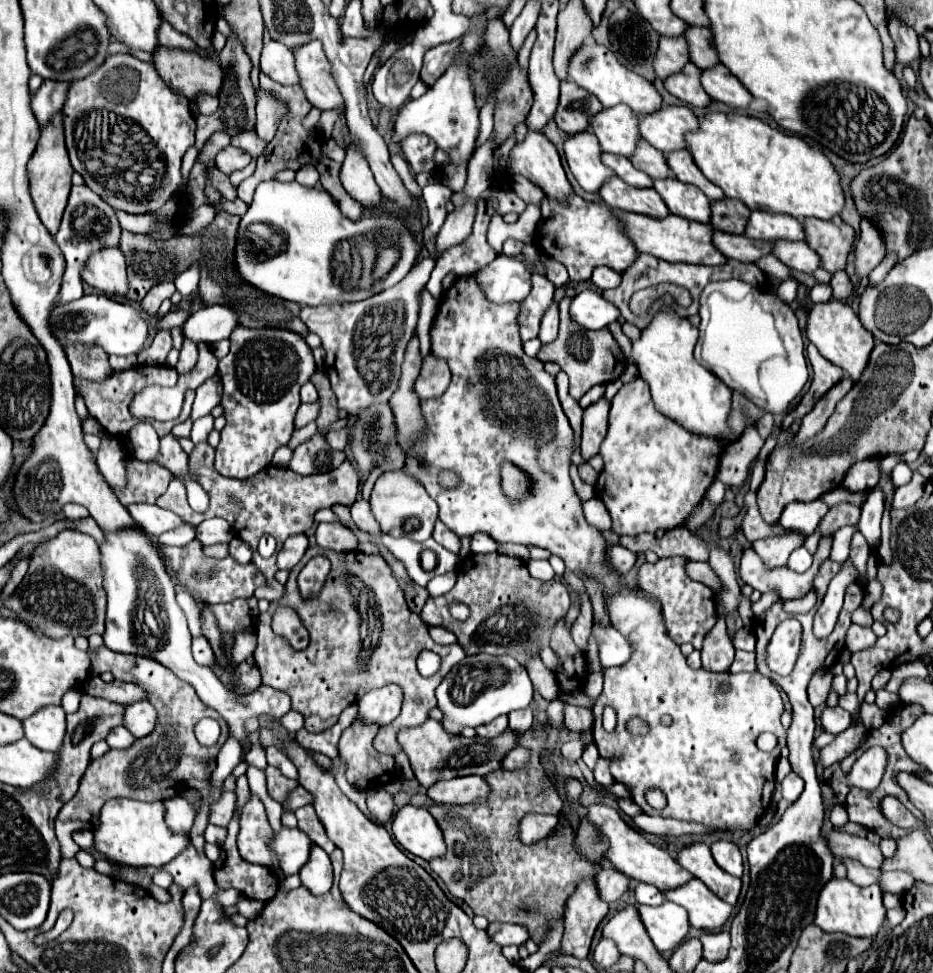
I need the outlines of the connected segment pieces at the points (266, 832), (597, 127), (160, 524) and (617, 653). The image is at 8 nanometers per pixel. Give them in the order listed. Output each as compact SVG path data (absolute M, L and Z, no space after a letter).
M259 798L249 800L241 812L241 830L237 836L239 854L245 862L261 864L269 868L279 868L277 856L273 856L273 850L269 848L269 836L273 834L265 808Z
M619 104L615 108L605 108L603 112L591 118L591 130L599 138L603 152L617 154L617 156L633 156L637 140L641 138L637 128L637 114Z
M129 504L125 508L131 514L131 518L153 536L161 536L163 532L183 524L179 516L175 516L171 510L159 508L157 504Z
M593 620L591 626L591 634L597 640L599 646L599 660L603 668L611 668L611 666L621 666L629 660L631 656L631 644L627 642L625 636L621 636L621 632L617 632L613 626L599 626Z

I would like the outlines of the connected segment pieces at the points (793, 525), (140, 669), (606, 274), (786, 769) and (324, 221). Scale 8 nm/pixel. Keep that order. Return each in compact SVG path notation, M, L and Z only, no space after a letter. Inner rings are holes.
M821 499L805 502L805 504L793 502L785 506L779 524L787 529L795 529L811 535L828 511L829 507Z
M101 646L97 652L91 652L91 674L103 674L111 672L117 680L139 684L145 692L149 702L157 708L159 720L157 728L145 736L139 738L131 748L127 750L109 750L103 758L93 760L81 778L77 794L61 808L61 812L55 818L55 834L61 844L61 858L73 858L77 848L71 838L77 830L97 830L99 824L99 812L103 804L111 798L133 798L133 800L169 800L173 796L181 796L185 790L171 790L171 788L197 788L203 796L209 792L207 784L207 760L215 758L219 748L229 736L225 720L221 716L205 706L199 696L195 694L193 686L179 680L169 668L157 664L151 658L143 656L131 656L131 654L119 654L105 646ZM201 718L213 718L221 724L221 742L205 748L197 742L193 728Z
M597 266L593 270L593 278L591 282L599 288L599 290L609 290L609 288L617 288L621 284L621 274L615 272L609 266Z
M787 746L781 751L781 756L779 757L776 764L776 781L781 783L783 779L792 771L791 765L788 760L789 750Z
M269 180L257 186L255 198L249 204L249 210L241 218L237 230L237 252L235 252L235 268L241 274L245 284L281 298L295 302L299 306L319 306L319 304L335 304L335 302L357 302L365 300L375 294L375 290L351 289L345 291L341 285L333 283L332 265L333 248L342 240L350 240L370 232L380 232L391 235L395 246L405 256L405 248L419 248L413 240L411 232L403 228L401 220L391 214L379 214L365 210L359 222L347 220L335 200L323 188L305 188L297 182L279 182ZM253 222L271 224L285 232L287 236L287 250L277 258L267 258L257 262L255 254L249 250L247 244L247 226Z

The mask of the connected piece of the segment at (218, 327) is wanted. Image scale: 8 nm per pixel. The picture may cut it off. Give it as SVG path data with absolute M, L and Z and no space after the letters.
M203 306L193 312L193 316L181 326L183 336L193 342L219 342L231 336L231 332L239 326L239 316L227 306Z

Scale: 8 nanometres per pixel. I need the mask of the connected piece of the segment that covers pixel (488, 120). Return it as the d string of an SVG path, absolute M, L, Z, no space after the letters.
M485 104L483 108L481 108L481 112L479 112L479 116L481 116L481 132L479 132L479 136L477 136L477 148L491 136L491 132L493 132L493 106L491 104Z

